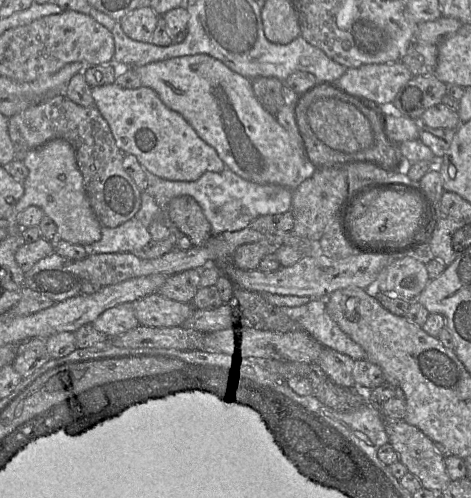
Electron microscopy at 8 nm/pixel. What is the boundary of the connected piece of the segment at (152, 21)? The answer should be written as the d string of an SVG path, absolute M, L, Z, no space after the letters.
M142 5L121 18L118 23L125 34L136 41L150 43L158 24L159 16L148 5Z

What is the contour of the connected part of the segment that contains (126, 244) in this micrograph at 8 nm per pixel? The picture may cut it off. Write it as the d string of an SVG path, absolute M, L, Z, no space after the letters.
M135 217L124 222L123 224L114 227L101 228L101 238L97 242L90 245L83 245L87 247L90 254L100 253L139 253L152 240L148 229Z

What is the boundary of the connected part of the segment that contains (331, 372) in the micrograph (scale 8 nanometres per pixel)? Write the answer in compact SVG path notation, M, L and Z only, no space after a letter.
M323 348L316 365L335 384L355 388L353 366L355 360L330 348Z

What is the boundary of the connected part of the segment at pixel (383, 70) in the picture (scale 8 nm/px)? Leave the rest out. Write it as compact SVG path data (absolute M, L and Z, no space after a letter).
M402 62L364 64L348 68L334 85L360 99L391 104L399 90L413 77Z

